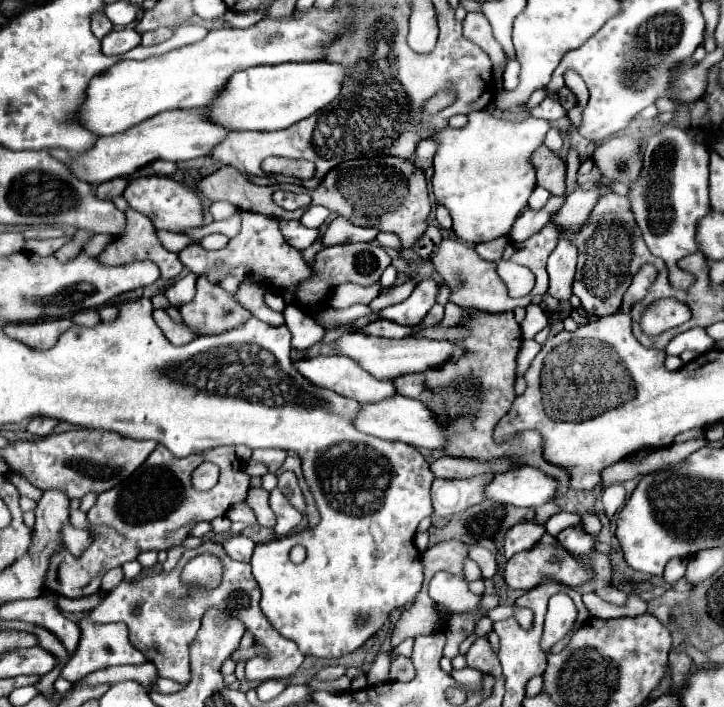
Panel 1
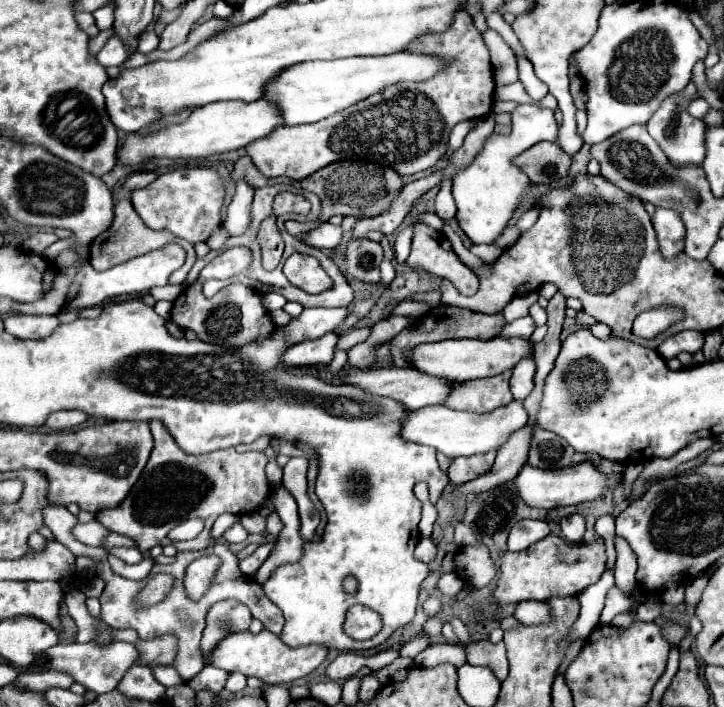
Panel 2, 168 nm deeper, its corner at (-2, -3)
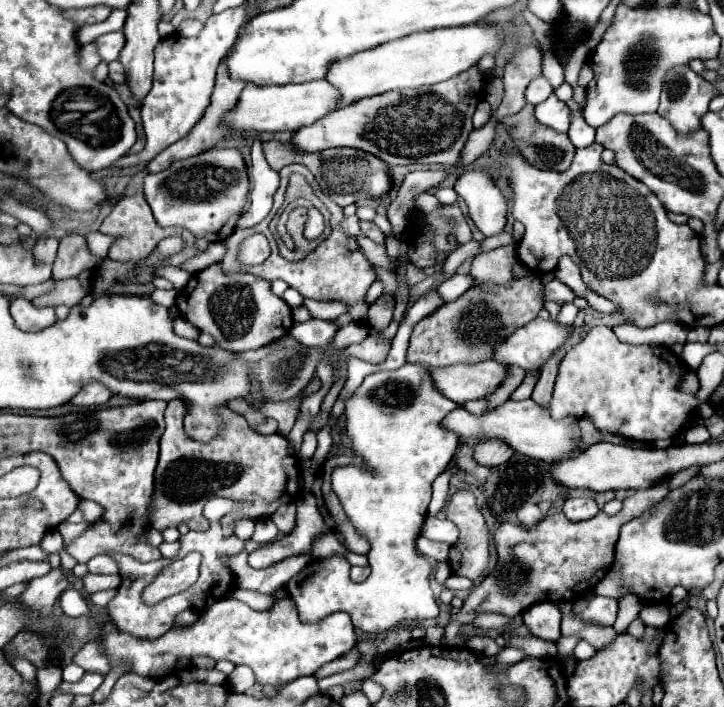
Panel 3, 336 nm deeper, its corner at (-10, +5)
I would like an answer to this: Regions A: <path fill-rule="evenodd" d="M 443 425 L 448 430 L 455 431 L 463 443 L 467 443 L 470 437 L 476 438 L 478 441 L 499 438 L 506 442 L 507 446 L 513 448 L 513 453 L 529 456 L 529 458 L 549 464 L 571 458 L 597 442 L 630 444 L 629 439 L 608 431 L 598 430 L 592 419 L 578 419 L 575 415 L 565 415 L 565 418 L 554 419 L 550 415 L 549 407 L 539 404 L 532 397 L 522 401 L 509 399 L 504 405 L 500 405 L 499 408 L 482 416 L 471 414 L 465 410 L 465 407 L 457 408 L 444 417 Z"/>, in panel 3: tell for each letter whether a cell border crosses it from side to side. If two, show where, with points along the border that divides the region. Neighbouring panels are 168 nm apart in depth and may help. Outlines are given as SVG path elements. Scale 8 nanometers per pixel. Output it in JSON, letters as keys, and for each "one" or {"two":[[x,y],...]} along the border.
{"A":{"two":[[579,419],[578,427],[580,430],[581,450]]}}

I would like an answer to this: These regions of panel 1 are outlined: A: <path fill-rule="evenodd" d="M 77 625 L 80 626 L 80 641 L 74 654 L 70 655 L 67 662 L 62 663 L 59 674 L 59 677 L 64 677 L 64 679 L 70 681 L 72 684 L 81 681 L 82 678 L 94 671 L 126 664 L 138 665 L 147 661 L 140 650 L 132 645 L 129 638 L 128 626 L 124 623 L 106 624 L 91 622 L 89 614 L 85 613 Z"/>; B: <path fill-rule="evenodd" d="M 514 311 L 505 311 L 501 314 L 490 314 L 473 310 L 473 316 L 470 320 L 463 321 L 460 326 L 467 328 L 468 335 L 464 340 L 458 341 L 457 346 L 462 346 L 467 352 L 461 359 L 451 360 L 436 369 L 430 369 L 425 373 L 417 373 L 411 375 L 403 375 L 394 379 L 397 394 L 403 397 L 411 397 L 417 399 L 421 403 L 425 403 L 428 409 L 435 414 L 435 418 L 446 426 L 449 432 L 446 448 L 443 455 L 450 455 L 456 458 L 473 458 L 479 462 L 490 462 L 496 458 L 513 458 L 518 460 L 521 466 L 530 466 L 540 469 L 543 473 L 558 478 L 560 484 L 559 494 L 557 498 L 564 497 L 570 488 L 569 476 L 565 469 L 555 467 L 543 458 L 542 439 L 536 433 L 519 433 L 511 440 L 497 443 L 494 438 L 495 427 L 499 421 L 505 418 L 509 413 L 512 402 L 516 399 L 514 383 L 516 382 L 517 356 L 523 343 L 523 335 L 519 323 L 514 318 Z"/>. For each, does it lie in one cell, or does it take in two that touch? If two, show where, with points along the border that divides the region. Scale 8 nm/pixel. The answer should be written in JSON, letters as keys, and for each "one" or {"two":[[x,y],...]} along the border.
{"A":"one","B":"one"}

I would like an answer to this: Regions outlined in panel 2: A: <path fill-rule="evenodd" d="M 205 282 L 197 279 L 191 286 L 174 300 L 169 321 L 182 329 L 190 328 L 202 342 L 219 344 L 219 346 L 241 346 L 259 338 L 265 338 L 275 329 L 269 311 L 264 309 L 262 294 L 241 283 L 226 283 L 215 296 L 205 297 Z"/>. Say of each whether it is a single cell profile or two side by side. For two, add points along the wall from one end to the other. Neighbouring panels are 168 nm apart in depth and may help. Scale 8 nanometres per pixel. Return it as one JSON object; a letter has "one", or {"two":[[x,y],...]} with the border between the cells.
{"A":"one"}

